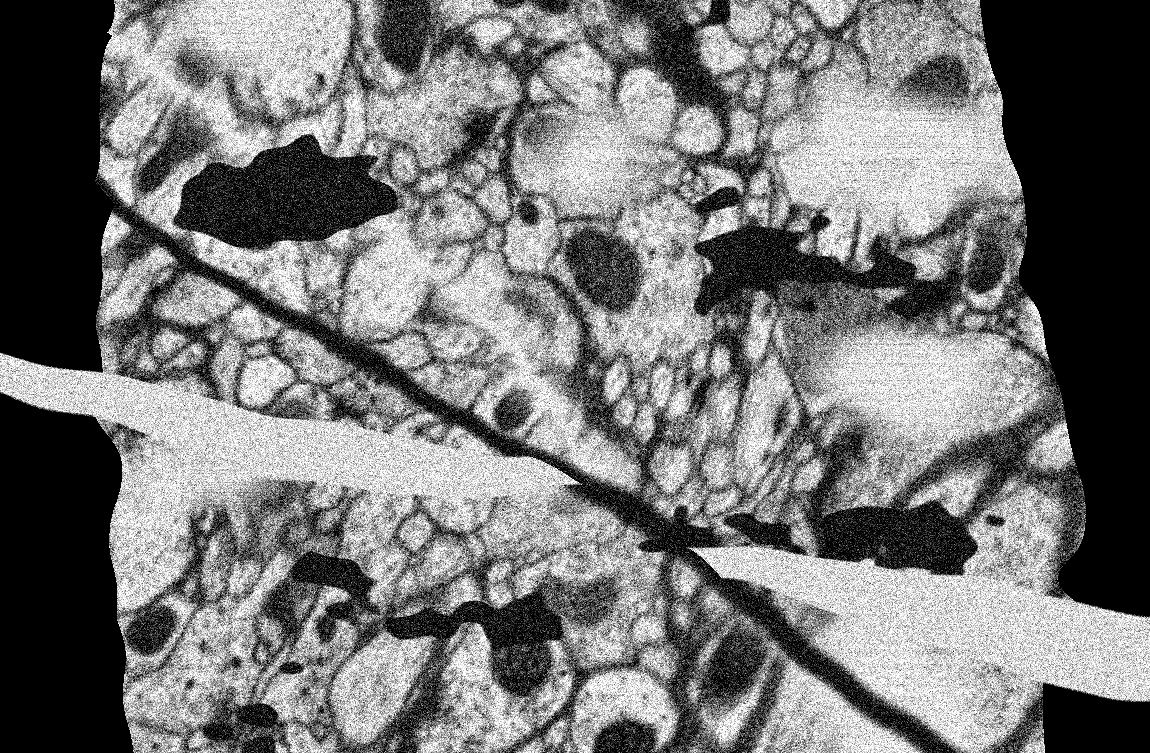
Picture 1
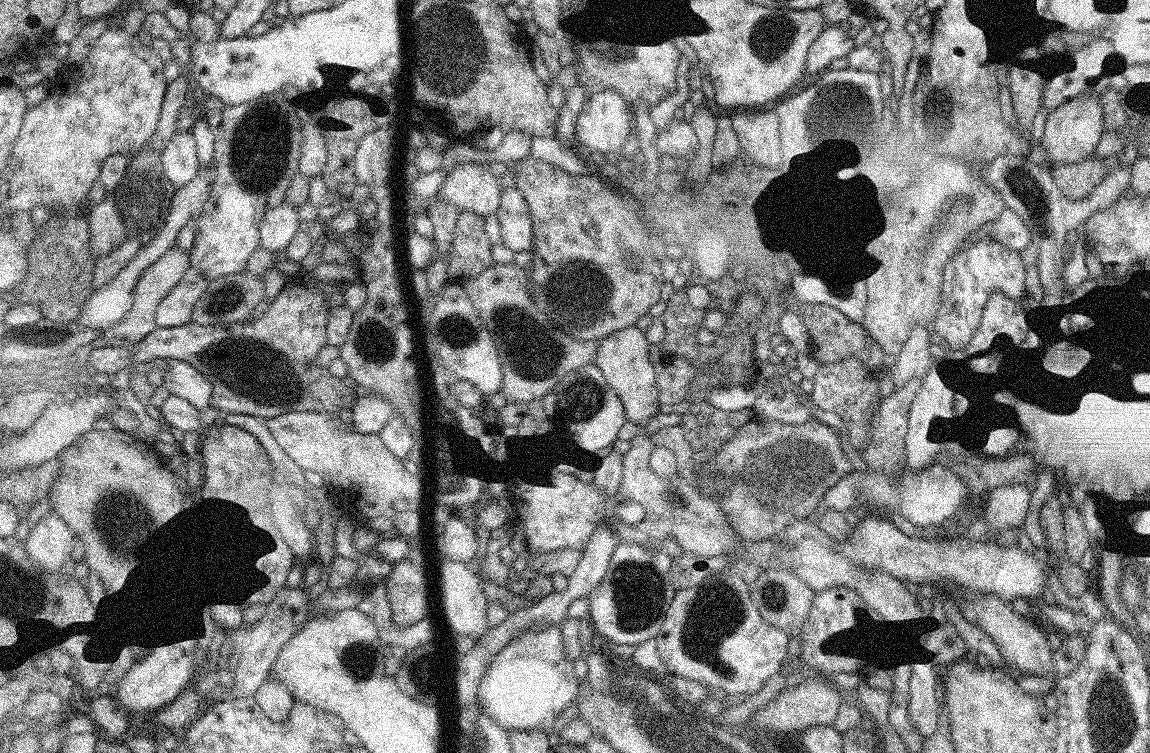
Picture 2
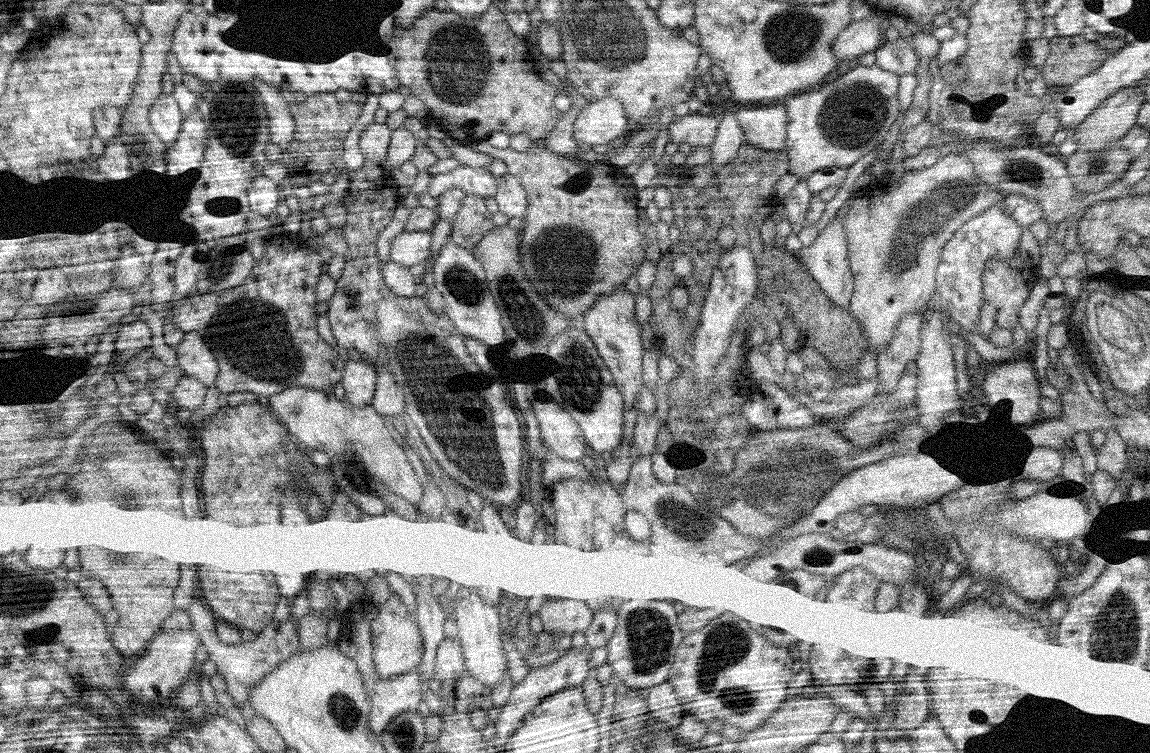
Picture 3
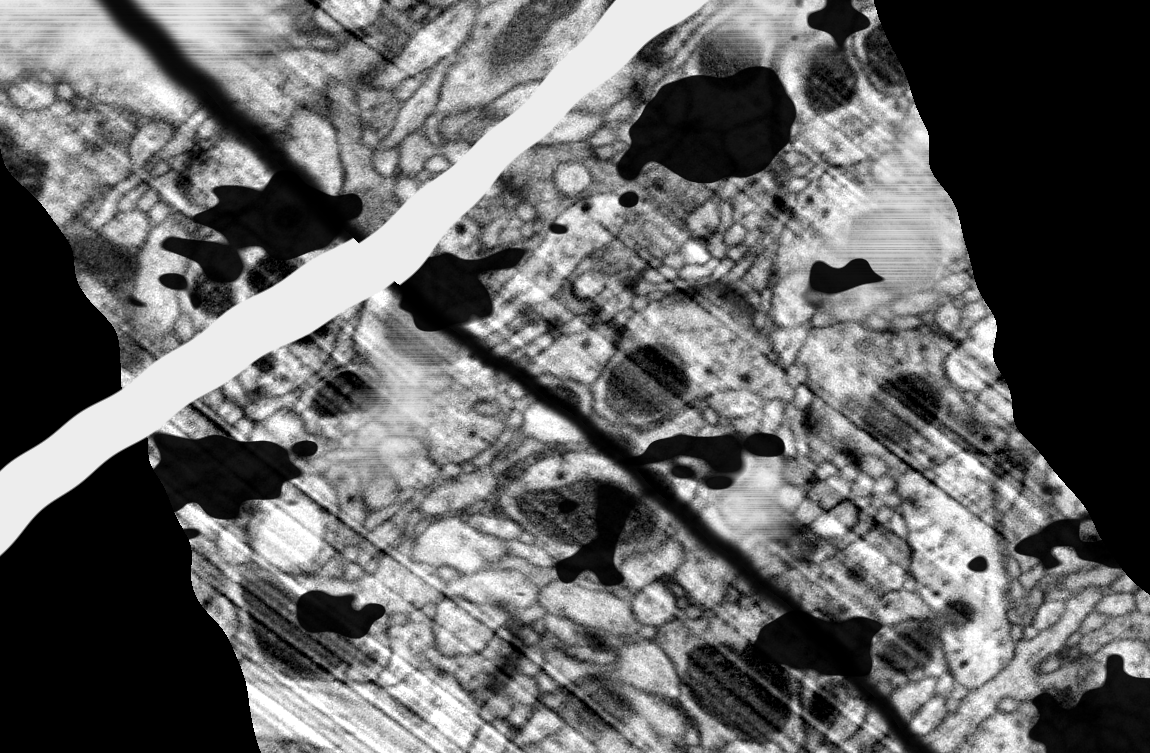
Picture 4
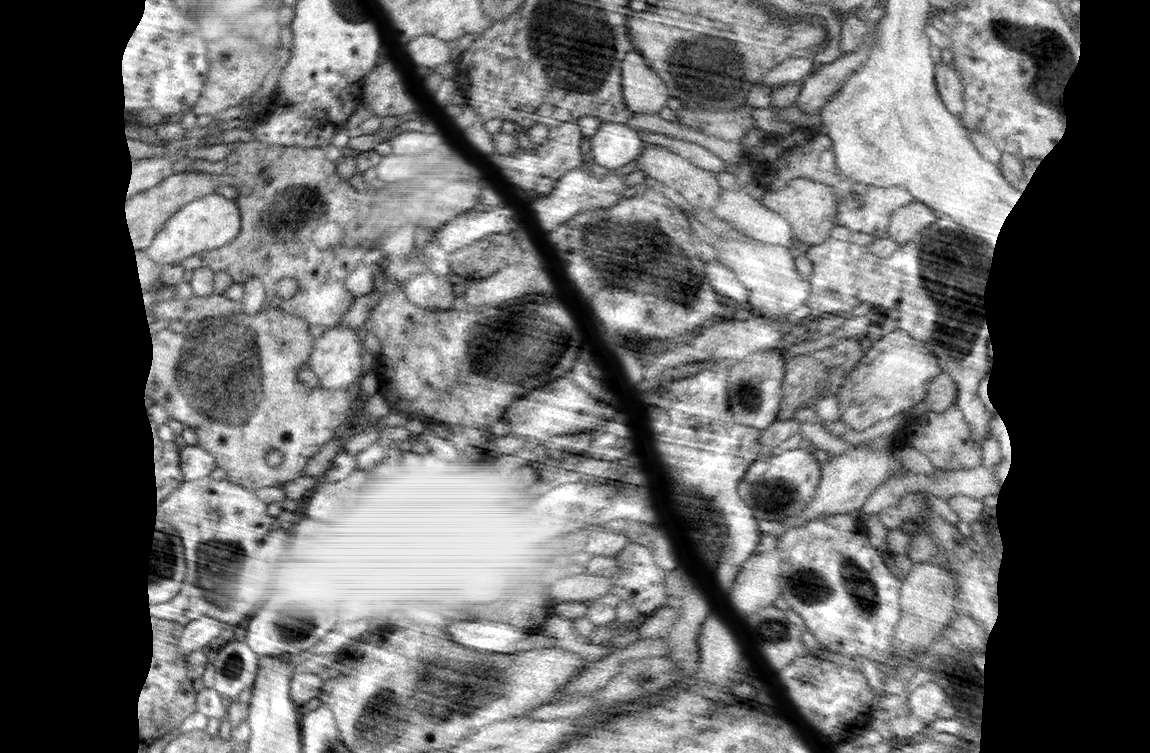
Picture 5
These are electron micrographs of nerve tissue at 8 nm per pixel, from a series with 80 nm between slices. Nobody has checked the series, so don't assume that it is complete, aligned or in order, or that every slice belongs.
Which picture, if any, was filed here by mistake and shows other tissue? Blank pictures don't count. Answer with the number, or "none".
1

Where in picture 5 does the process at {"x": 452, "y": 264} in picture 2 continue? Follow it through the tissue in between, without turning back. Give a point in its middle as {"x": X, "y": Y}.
{"x": 490, "y": 255}

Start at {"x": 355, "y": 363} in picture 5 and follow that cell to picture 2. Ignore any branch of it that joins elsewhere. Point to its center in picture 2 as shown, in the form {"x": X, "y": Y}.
{"x": 607, "y": 121}

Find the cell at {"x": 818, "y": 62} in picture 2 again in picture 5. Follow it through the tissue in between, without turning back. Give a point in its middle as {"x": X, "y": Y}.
{"x": 196, "y": 634}

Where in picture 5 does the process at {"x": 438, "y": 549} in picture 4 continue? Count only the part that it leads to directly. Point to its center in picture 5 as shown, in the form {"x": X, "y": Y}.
{"x": 770, "y": 274}

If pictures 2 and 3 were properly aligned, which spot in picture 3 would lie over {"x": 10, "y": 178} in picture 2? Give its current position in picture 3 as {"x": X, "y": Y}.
{"x": 7, "y": 123}

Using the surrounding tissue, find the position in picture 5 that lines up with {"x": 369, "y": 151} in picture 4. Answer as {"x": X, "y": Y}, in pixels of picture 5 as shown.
{"x": 663, "y": 651}

